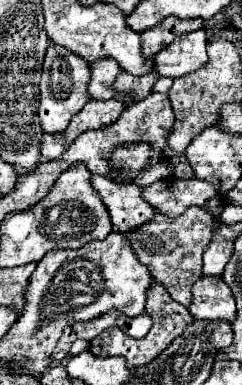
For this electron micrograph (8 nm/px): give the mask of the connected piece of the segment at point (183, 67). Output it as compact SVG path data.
M197 29L185 33L179 41L171 43L155 55L155 65L163 77L181 77L197 71L207 63L207 31Z

